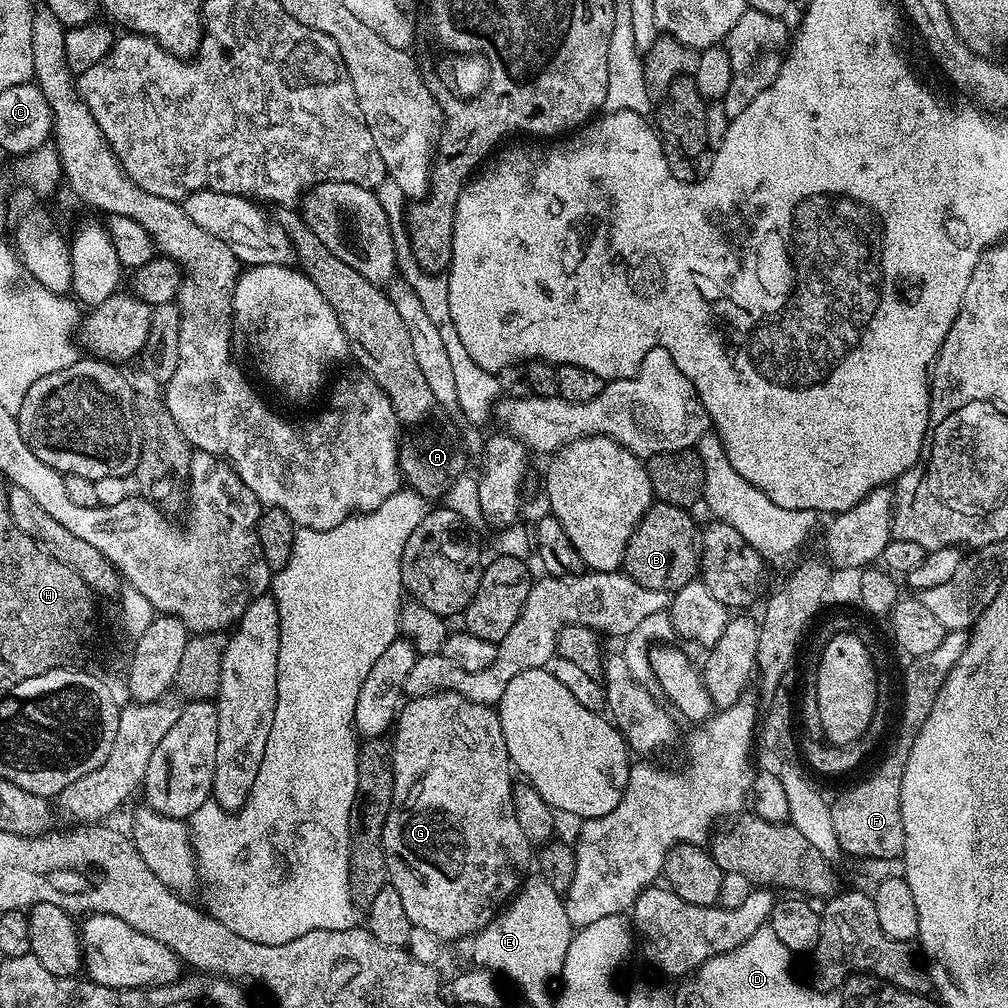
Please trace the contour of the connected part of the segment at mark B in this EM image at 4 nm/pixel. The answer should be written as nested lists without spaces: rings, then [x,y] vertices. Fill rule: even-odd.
[[[653,503],[647,514],[638,522],[634,534],[630,534],[623,571],[634,582],[658,590],[675,594],[680,588],[697,579],[700,571],[700,532],[698,524],[692,521],[693,513],[686,508]]]

